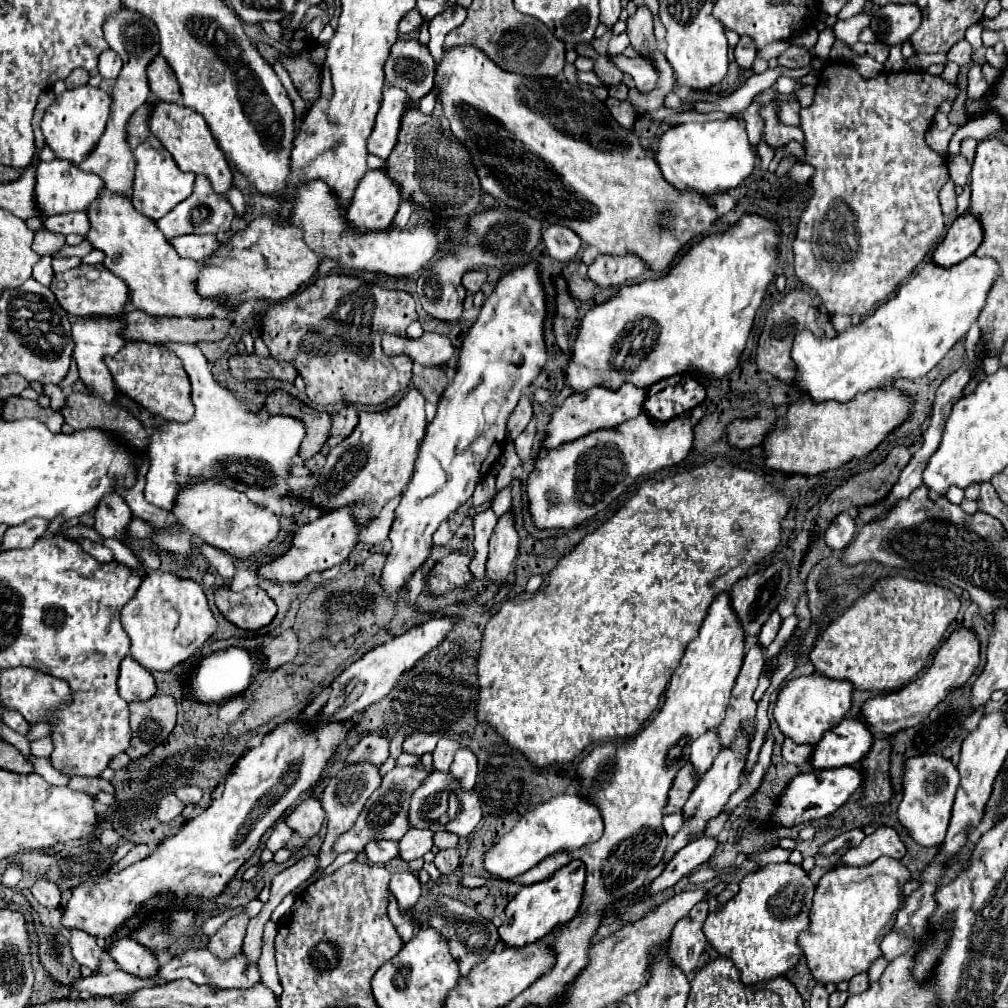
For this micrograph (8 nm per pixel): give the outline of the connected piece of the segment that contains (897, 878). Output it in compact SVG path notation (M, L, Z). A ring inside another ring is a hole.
M881 857L865 867L841 865L821 877L809 913L809 927L799 935L809 973L819 983L851 981L881 957L879 943L895 923L895 915L903 905L901 883L909 877L909 871L891 857Z

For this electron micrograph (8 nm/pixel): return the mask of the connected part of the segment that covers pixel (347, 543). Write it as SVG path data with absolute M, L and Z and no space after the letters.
M353 507L335 509L319 521L313 521L313 523L307 523L307 525L299 527L295 531L291 549L285 555L277 557L275 561L271 561L267 565L261 565L259 573L261 573L263 579L269 579L269 581L295 583L295 581L301 581L303 577L307 577L313 571L325 571L325 569L331 569L335 565L341 565L355 551L357 539L359 539L363 529L365 529L365 525L357 523L357 519L353 515Z

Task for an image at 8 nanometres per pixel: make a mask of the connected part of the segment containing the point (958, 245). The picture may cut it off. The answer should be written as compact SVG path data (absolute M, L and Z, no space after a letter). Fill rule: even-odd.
M965 211L955 219L941 245L933 251L933 261L943 267L961 263L977 251L977 245L981 245L983 237L985 233L981 227L981 219L973 217L971 211Z

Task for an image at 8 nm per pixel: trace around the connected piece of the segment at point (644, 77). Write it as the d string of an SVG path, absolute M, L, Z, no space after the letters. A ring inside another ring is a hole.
M617 55L617 57L609 57L623 73L629 73L635 81L635 87L643 93L649 93L655 89L657 79L659 79L659 71L653 63L653 59L649 57L625 57L625 55Z

